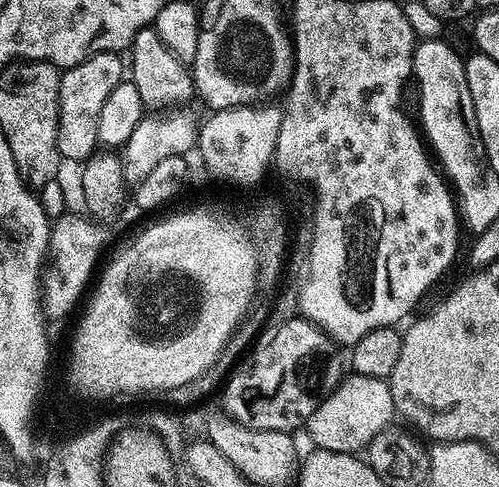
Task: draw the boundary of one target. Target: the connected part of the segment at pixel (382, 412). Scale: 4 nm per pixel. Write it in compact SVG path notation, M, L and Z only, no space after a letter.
M352 372L343 377L334 390L319 401L316 410L307 417L304 428L305 431L308 430L315 447L356 454L369 447L372 438L389 427L394 415L389 383Z

